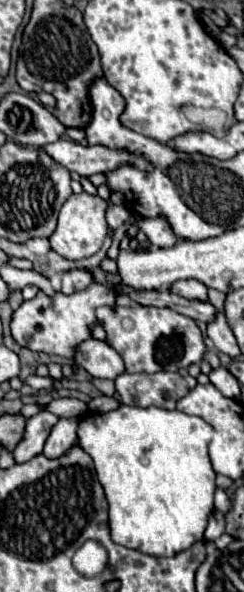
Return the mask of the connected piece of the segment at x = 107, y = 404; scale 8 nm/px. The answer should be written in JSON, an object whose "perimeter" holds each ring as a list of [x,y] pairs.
{"perimeter":[[[101,395],[89,401],[87,407],[90,411],[92,410],[92,412],[104,413],[115,410],[119,405],[115,398]]]}

